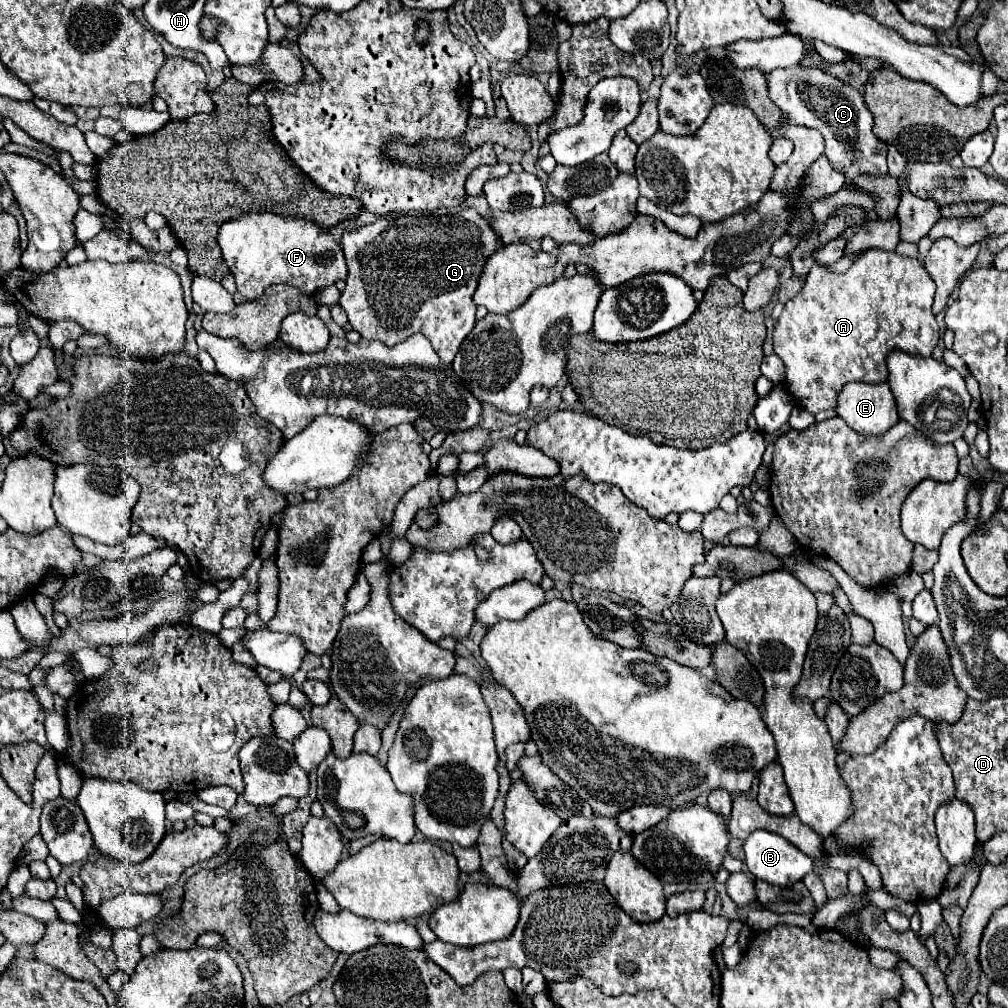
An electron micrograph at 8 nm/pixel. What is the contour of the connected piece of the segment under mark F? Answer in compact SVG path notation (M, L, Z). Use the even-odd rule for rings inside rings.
M246 213L220 225L218 245L222 257L236 279L244 299L258 299L274 283L288 283L302 293L314 295L320 289L346 279L348 269L342 247L332 235L310 221L282 217L274 213Z

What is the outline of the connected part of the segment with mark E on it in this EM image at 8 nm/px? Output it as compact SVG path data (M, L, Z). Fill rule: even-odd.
M846 383L838 395L836 413L850 429L864 435L880 435L896 421L896 405L888 383Z

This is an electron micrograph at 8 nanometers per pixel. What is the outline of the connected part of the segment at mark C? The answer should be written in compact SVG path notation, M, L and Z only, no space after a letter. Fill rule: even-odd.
M794 65L788 69L774 69L766 73L766 81L768 97L790 121L820 129L826 139L826 155L830 157L832 165L844 169L846 181L852 181L852 177L858 173L888 173L886 143L872 133L872 113L868 111L860 91L830 75L822 67Z

